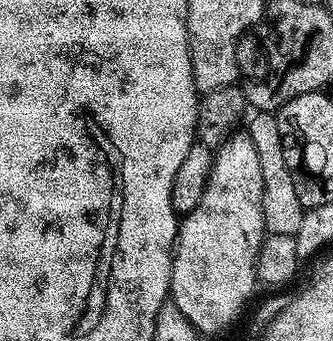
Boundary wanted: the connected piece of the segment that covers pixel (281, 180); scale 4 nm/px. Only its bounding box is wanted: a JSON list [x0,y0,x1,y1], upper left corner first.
[246,111,306,237]

